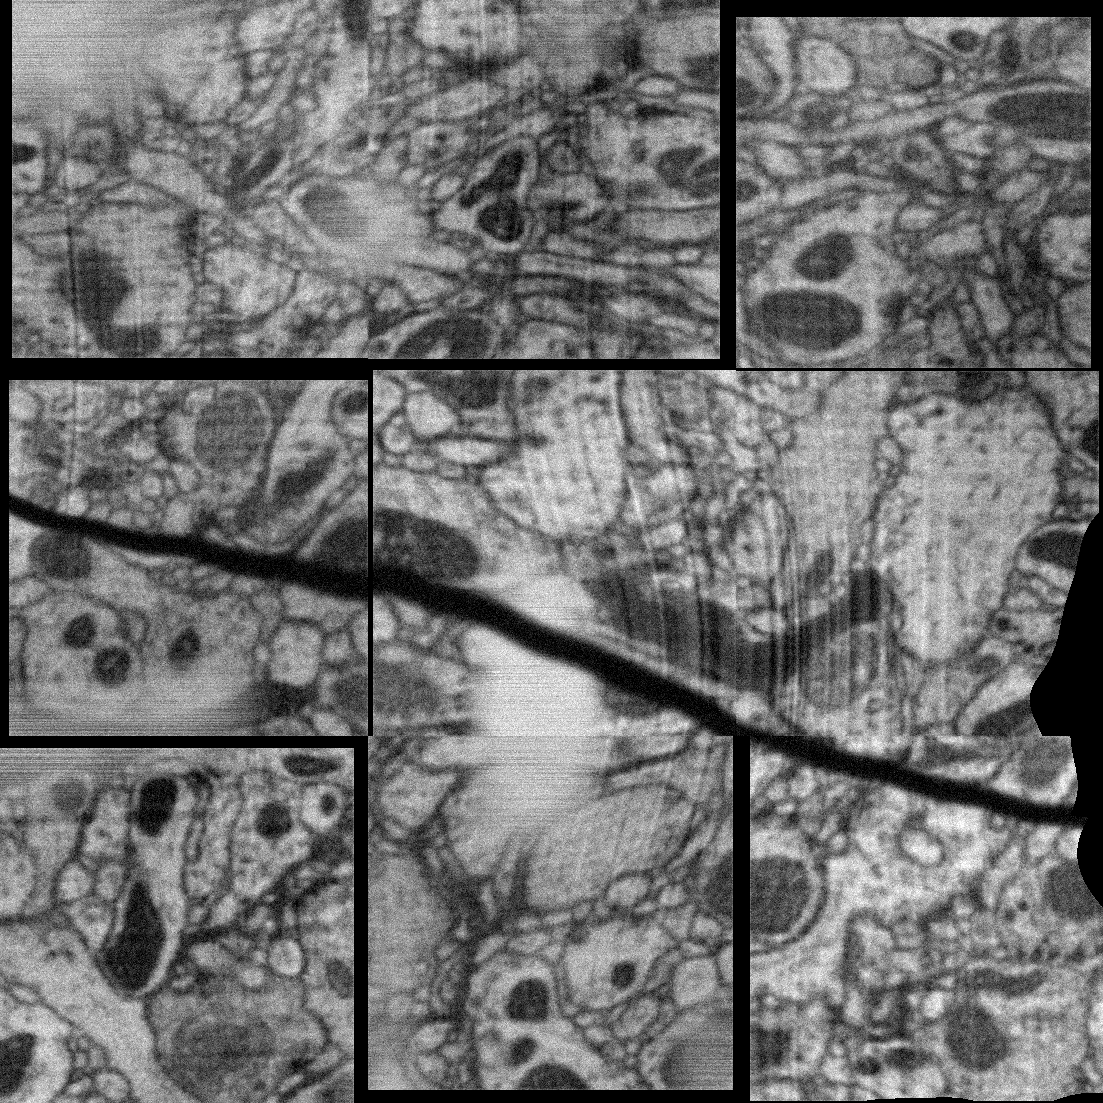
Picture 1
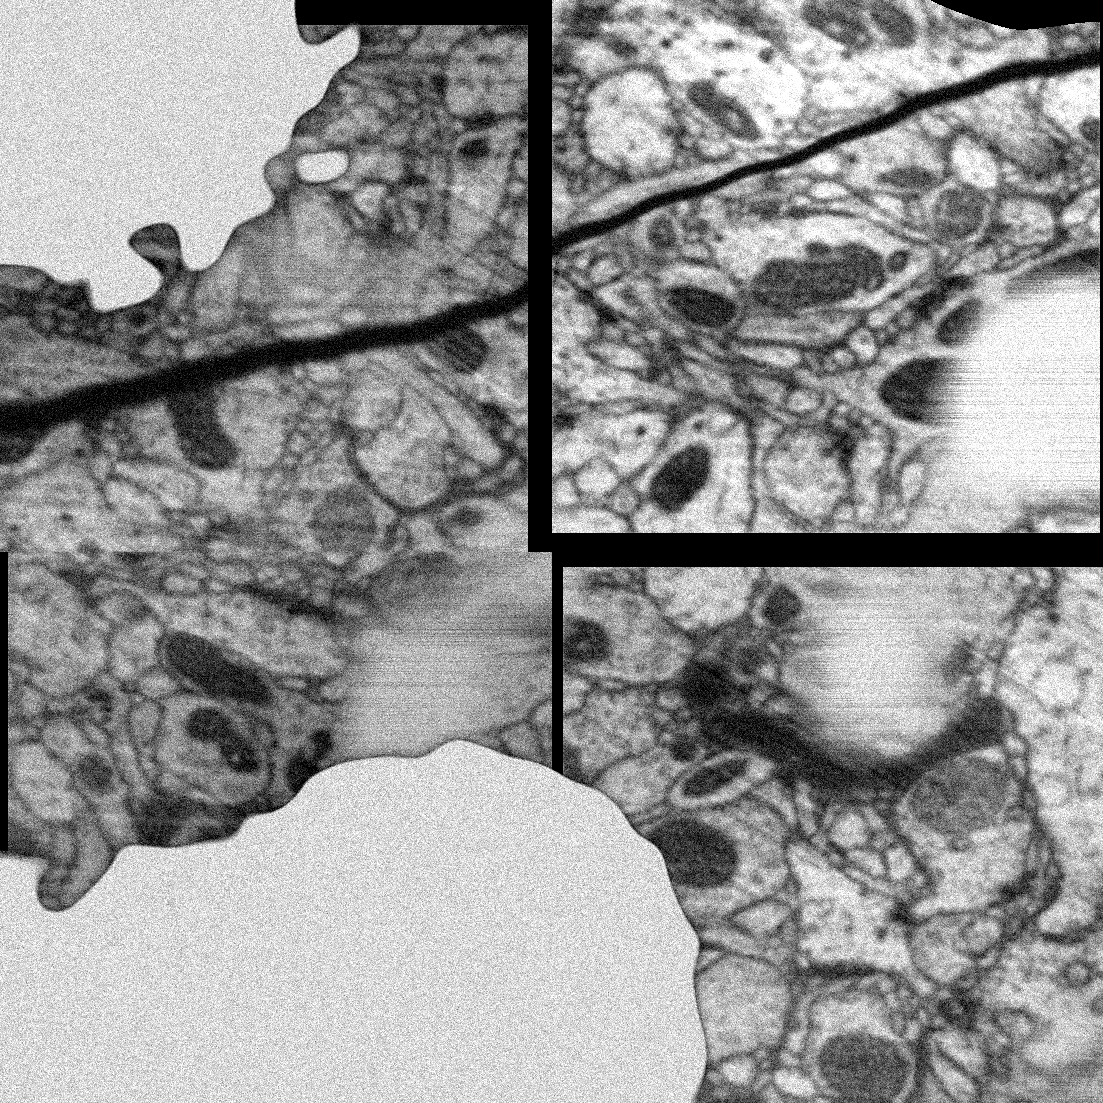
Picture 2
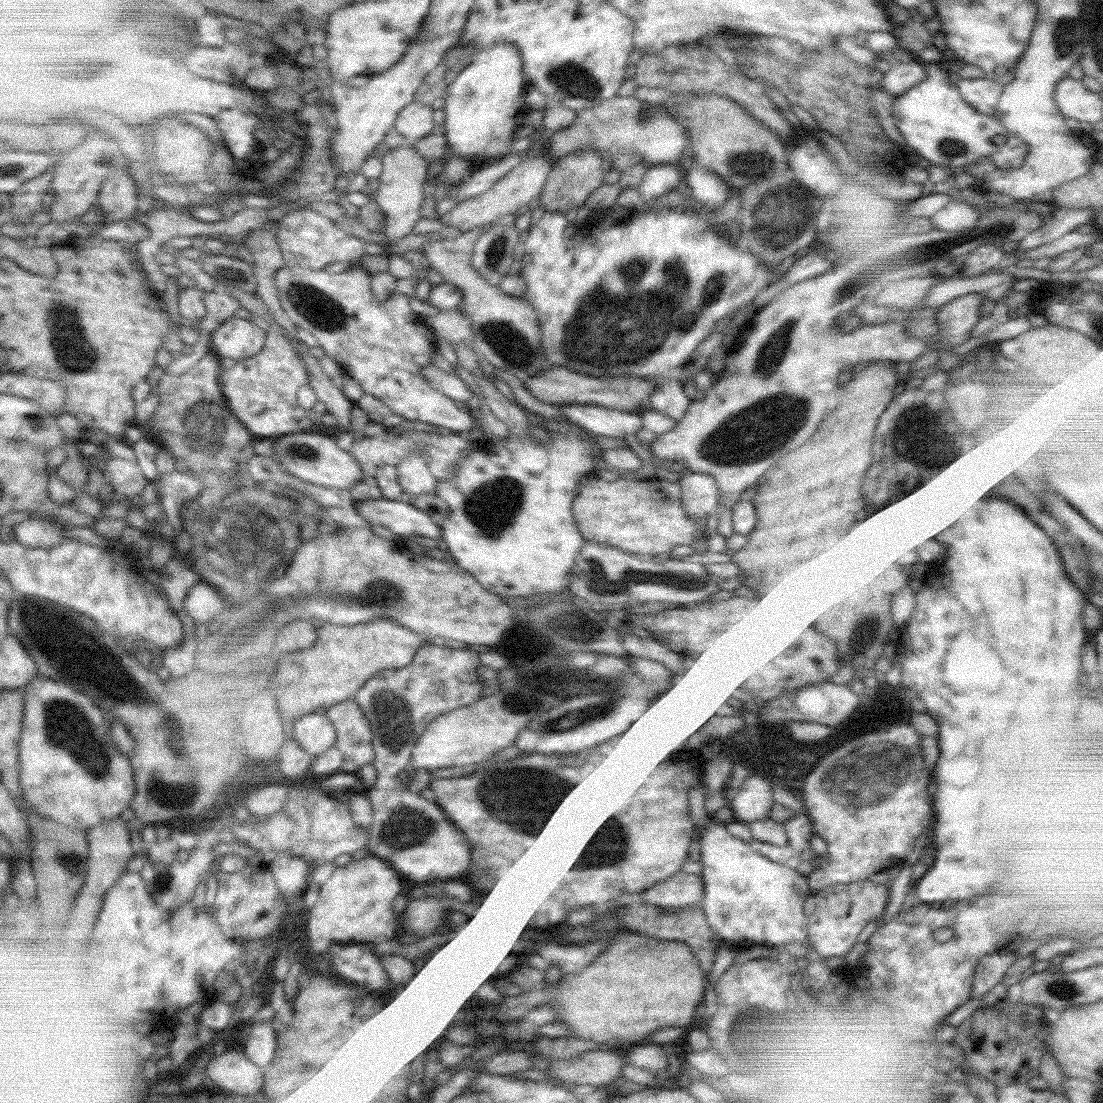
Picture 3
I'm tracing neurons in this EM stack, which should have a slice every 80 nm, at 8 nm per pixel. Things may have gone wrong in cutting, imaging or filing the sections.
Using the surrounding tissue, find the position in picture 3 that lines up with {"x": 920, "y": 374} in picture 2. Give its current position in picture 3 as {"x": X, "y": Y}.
{"x": 733, "y": 425}

